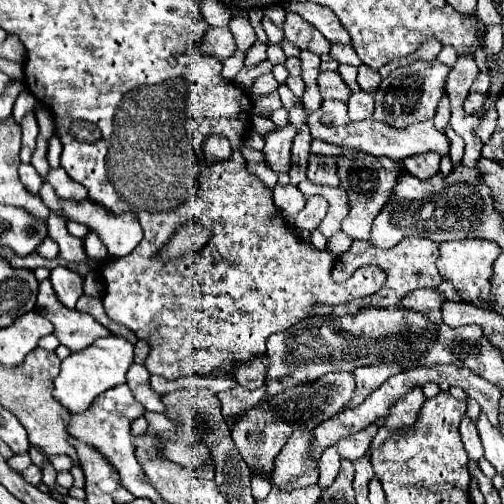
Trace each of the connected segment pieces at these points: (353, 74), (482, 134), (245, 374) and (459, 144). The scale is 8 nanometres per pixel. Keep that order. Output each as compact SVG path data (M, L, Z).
M341 64L341 66L339 66L339 74L341 74L341 78L347 82L347 86L351 88L351 92L359 92L359 84L357 84L357 68L355 68L355 66Z
M493 108L481 114L479 126L475 128L475 138L477 138L479 142L487 142L487 140L491 138L491 134L495 132L495 120L497 120L497 112L495 112Z
M253 358L253 362L249 362L249 366L241 366L241 370L237 370L237 374L233 374L233 376L239 386L255 390L255 388L265 386L267 366L261 362L261 358Z
M447 126L447 128L445 128L445 134L447 134L447 138L450 140L449 155L453 165L454 167L460 166L464 154L464 140L456 132L453 132L453 128L451 128L451 126Z

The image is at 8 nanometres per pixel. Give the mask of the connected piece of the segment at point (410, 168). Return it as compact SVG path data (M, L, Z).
M423 152L423 154L415 154L415 156L409 156L403 160L405 168L409 174L425 180L425 178L431 178L439 172L439 160L441 160L441 154L437 152Z

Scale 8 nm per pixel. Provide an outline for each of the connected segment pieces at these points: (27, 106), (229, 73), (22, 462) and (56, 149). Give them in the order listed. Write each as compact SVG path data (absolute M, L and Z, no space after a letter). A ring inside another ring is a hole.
M21 90L21 94L17 96L17 100L15 100L15 106L13 106L13 120L15 120L15 124L21 124L21 120L23 120L23 116L27 114L27 112L33 112L35 110L35 98L33 98L33 94L29 94L27 90Z
M237 50L231 58L227 58L223 62L223 70L221 70L221 76L227 80L227 82L233 82L233 78L237 76L237 72L243 68L243 54Z
M28 452L22 455L14 455L10 459L7 460L7 463L13 470L17 470L18 472L22 472L26 469L32 462Z
M53 132L49 138L49 150L47 150L47 162L51 168L59 168L59 156L61 156L61 142L59 136Z

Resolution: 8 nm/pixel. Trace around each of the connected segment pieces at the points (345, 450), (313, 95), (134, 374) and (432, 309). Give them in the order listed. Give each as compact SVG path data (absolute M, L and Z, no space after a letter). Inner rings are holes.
M365 428L357 434L351 434L351 436L344 438L337 442L337 450L339 450L339 456L341 458L349 458L349 460L357 460L361 458L367 450L369 450L369 444L371 444L371 438L377 434L377 430L371 430L371 428Z
M305 84L305 94L303 94L303 104L305 104L305 110L307 114L317 110L317 106L321 104L321 94L319 94L319 88L315 88L317 84Z
M133 363L127 374L126 384L131 388L133 396L145 406L149 412L165 412L165 404L161 402L161 396L155 394L149 386L150 373L144 365Z
M423 288L423 290L415 290L413 294L409 294L409 298L405 298L405 302L401 302L401 306L405 308L413 308L417 312L423 312L431 322L441 324L441 308L445 304L445 296L433 288Z

